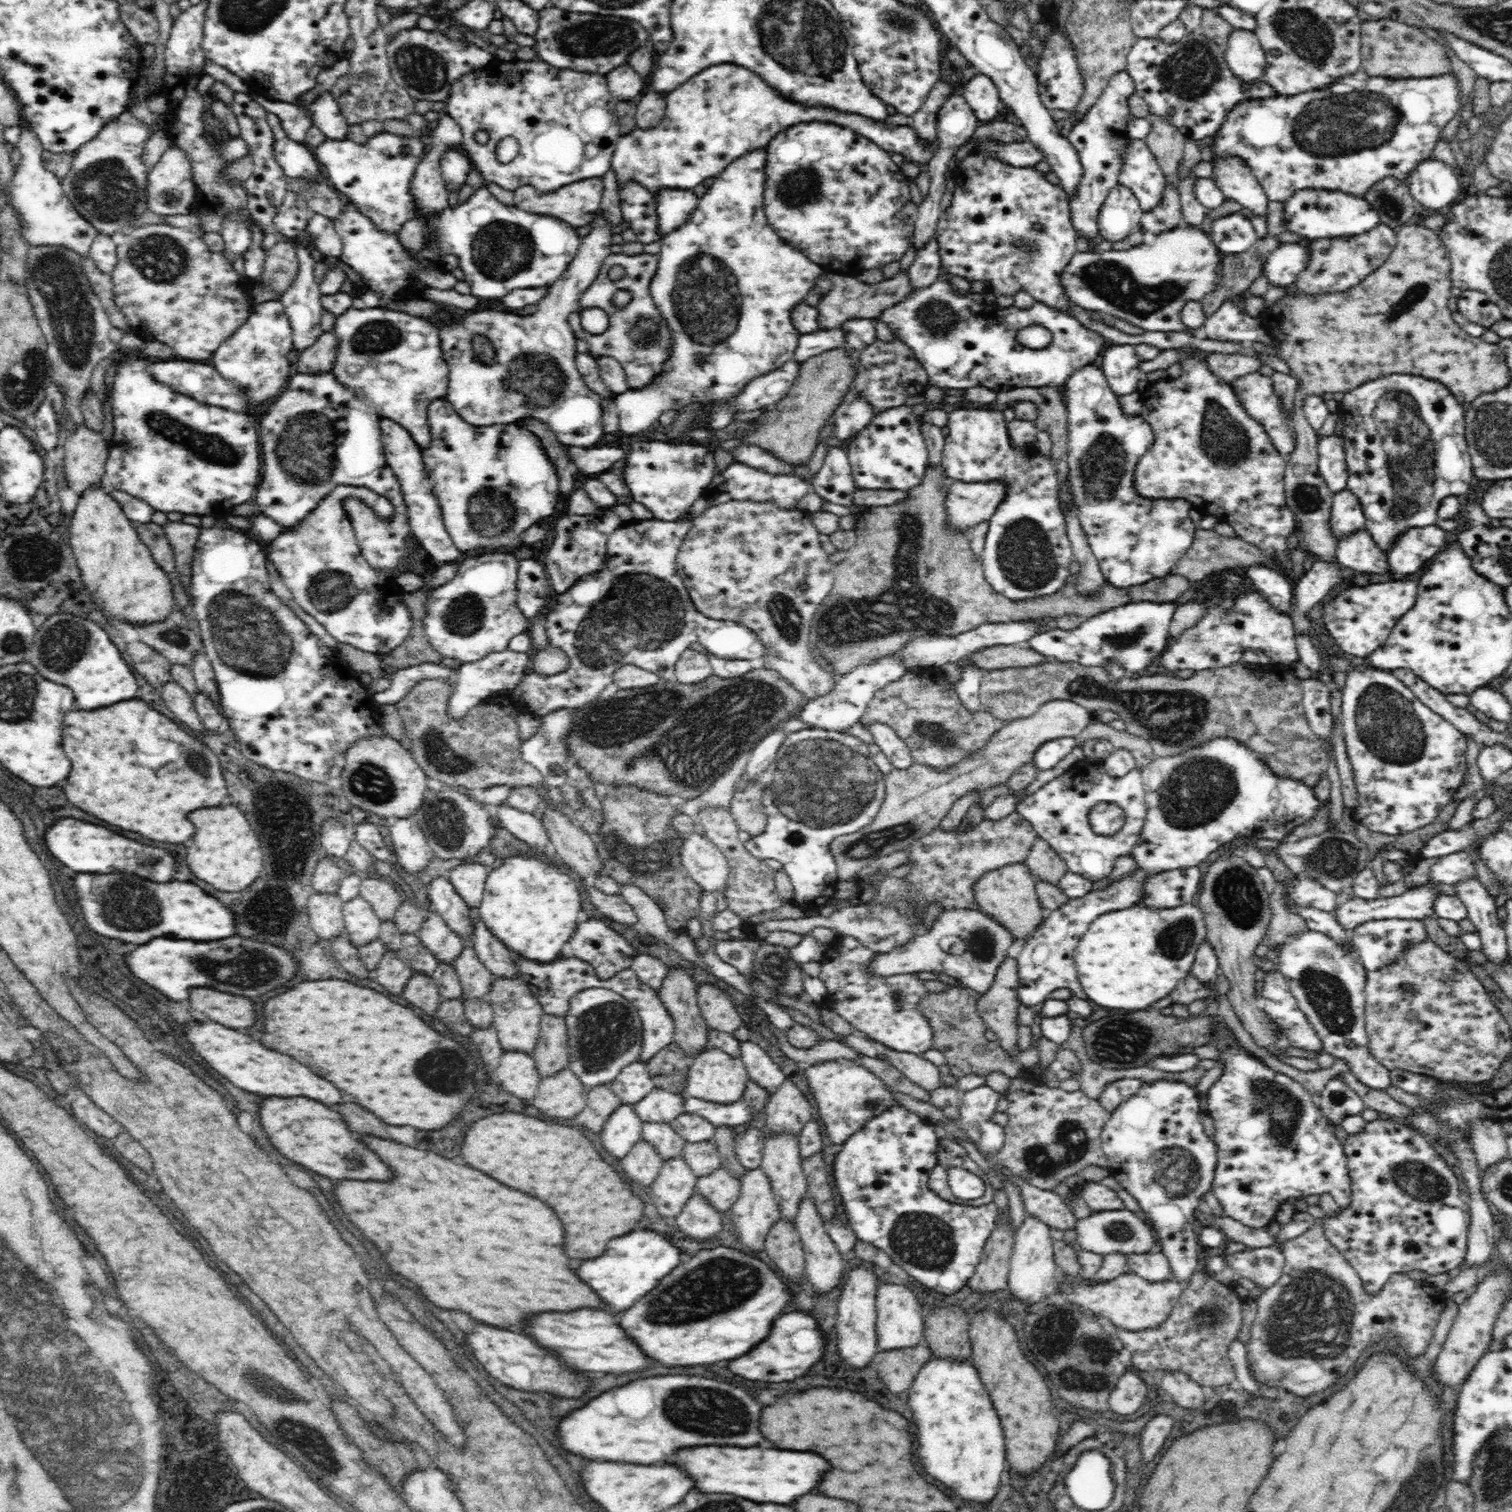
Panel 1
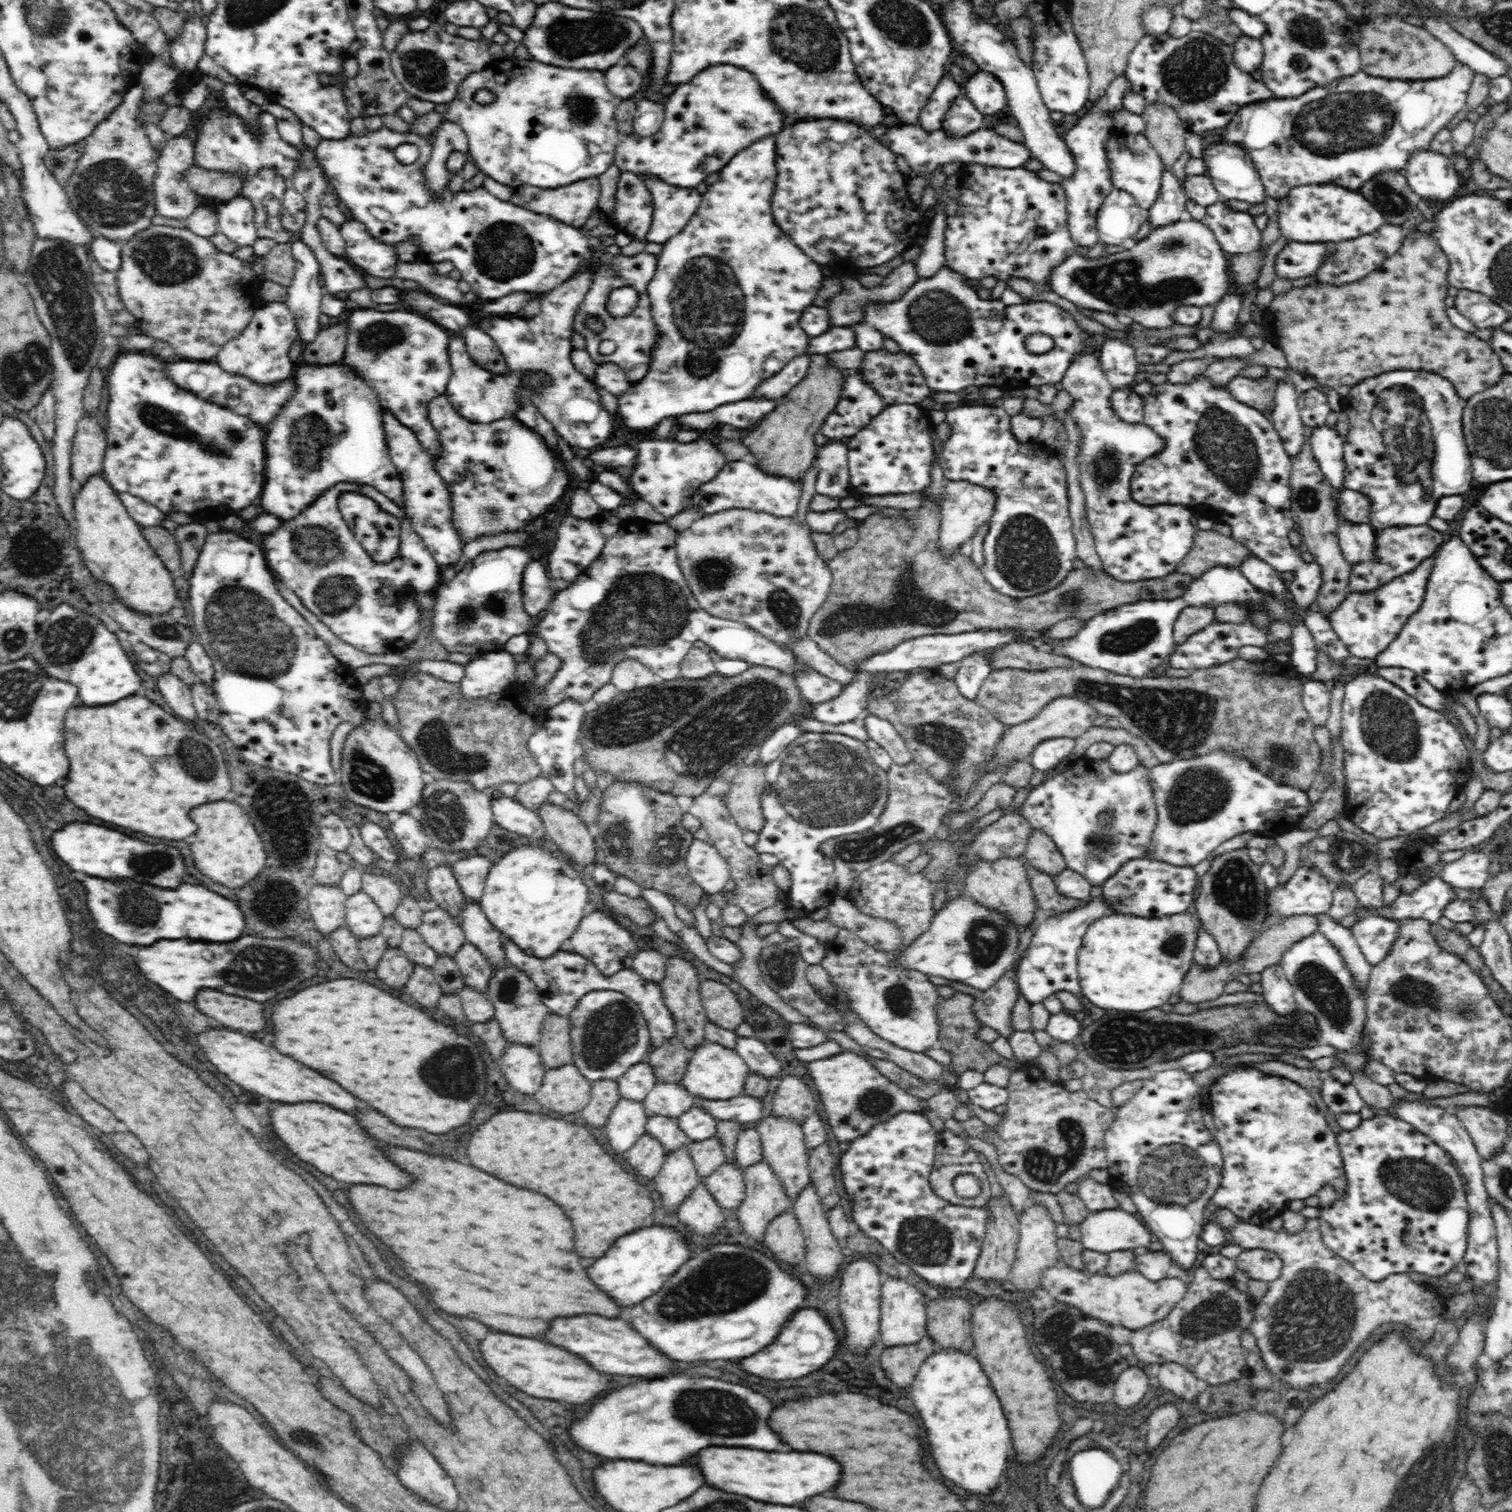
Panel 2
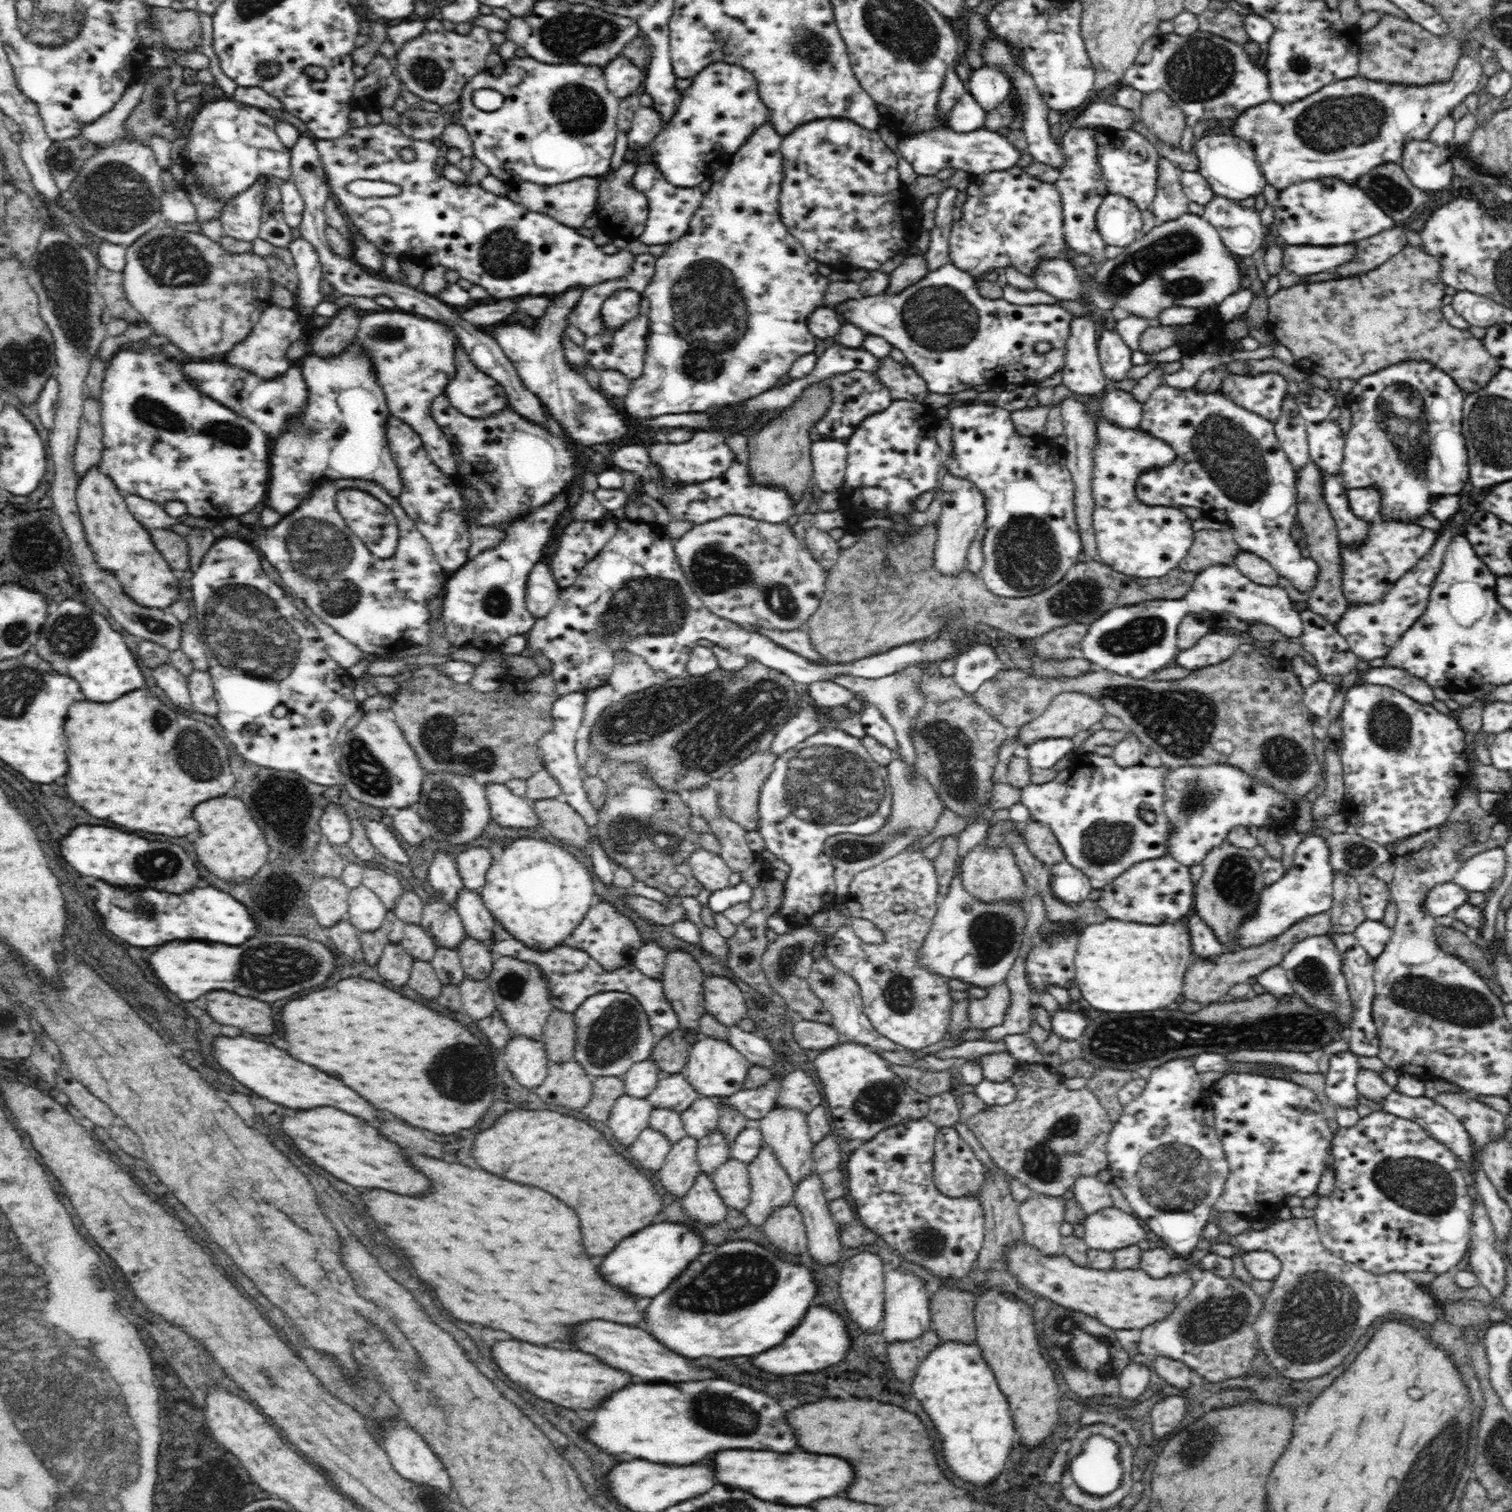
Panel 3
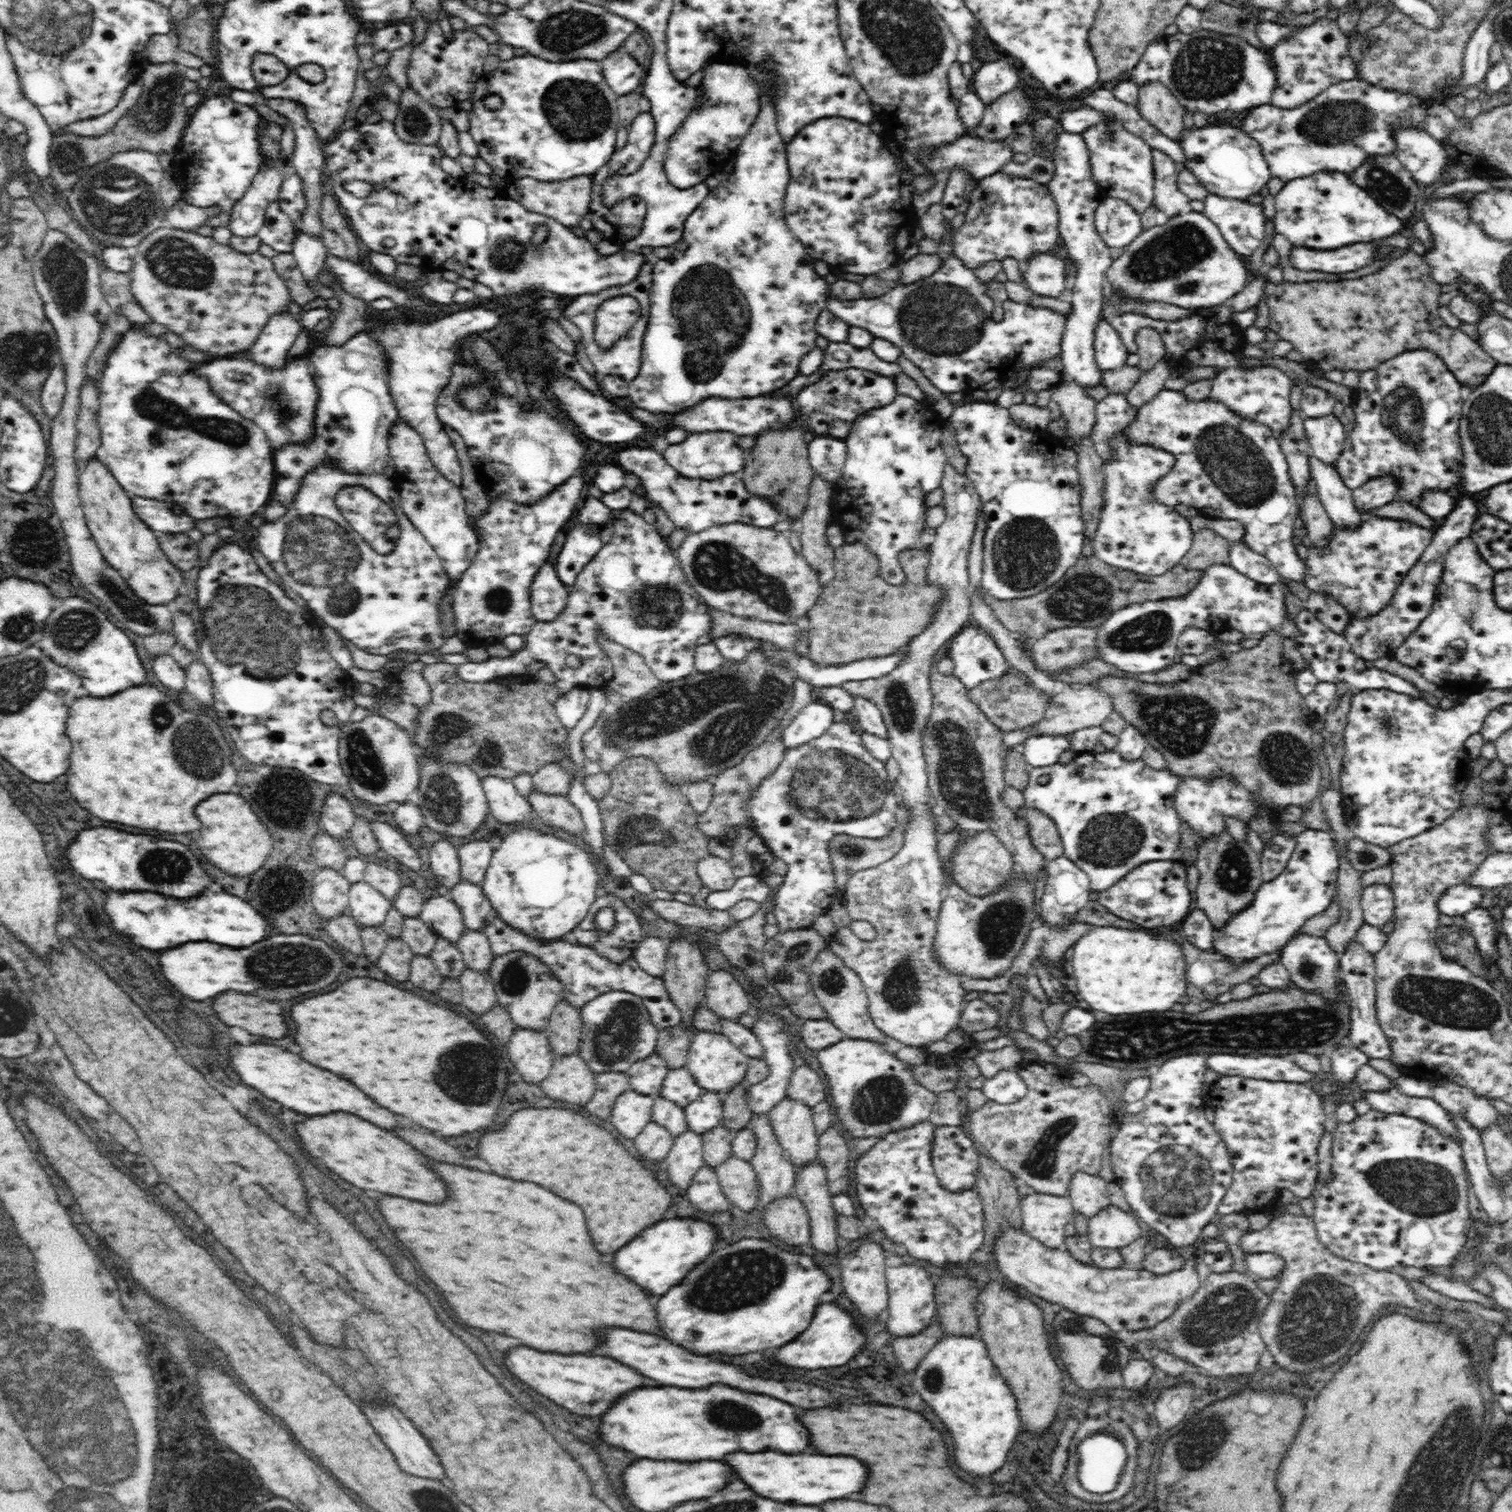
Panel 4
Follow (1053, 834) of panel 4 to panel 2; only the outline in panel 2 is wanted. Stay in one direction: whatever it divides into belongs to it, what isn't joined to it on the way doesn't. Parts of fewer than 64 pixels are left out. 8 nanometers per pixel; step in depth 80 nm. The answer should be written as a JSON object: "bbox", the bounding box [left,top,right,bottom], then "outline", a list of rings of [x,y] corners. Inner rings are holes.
{"bbox":[1024,830,1067,876],"outline":[[[1039,830],[1030,832],[1030,838],[1026,844],[1024,860],[1043,874],[1058,876],[1067,867],[1063,854],[1058,850],[1050,835],[1044,834]]]}

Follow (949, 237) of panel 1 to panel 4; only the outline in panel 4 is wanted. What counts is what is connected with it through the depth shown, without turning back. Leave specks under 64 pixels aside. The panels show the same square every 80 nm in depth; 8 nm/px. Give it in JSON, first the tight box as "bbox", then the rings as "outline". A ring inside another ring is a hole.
{"bbox":[951,171,1058,268],"outline":[[[998,171],[973,182],[968,200],[965,222],[954,231],[951,240],[953,255],[960,258],[966,267],[978,268],[984,262],[1002,261],[1008,256],[1024,265],[1031,255],[1056,248],[1058,209],[1045,184]]]}

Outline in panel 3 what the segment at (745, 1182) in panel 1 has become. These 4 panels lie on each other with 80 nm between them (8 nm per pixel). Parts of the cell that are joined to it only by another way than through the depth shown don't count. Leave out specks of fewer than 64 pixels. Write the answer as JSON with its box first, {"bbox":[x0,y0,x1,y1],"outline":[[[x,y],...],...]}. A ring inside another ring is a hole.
{"bbox":[742,1141,795,1230],"outline":[[[766,1141],[761,1143],[758,1154],[747,1164],[747,1169],[751,1195],[742,1214],[751,1225],[762,1230],[762,1224],[775,1207],[793,1202],[795,1185],[789,1178],[788,1171],[781,1166],[772,1145]]]}

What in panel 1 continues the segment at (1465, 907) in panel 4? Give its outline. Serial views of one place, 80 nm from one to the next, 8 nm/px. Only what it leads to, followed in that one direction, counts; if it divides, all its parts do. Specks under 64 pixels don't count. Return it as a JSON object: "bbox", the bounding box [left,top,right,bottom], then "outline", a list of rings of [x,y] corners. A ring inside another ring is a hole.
{"bbox":[1333,880,1441,931],"outline":[[[1430,880],[1428,884],[1423,886],[1414,887],[1406,890],[1404,894],[1399,894],[1394,897],[1378,897],[1373,899],[1363,899],[1360,897],[1352,896],[1340,901],[1339,905],[1335,908],[1333,915],[1336,922],[1340,924],[1342,928],[1348,931],[1354,930],[1360,924],[1368,922],[1370,920],[1386,920],[1391,918],[1399,918],[1406,920],[1424,921],[1426,918],[1438,916],[1435,914],[1433,906],[1438,895],[1441,895],[1436,889],[1432,889],[1433,885],[1437,885],[1438,882]]]}

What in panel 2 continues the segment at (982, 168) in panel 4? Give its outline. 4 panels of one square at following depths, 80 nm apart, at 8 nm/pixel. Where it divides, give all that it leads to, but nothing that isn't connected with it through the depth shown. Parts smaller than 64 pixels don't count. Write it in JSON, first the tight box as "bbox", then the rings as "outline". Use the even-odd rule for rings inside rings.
{"bbox":[867,124,1033,173],"outline":[[[899,124],[896,127],[887,127],[878,125],[874,130],[867,129],[880,142],[884,143],[897,156],[902,156],[914,172],[932,173],[934,169],[941,169],[946,163],[959,162],[962,165],[980,164],[981,166],[990,166],[991,168],[1006,168],[1016,170],[1024,167],[1025,164],[1033,159],[1033,155],[1025,143],[1015,143],[997,132],[994,132],[988,125],[984,128],[972,132],[966,136],[956,138],[953,135],[946,134],[941,128],[938,130],[924,130],[920,125]]]}

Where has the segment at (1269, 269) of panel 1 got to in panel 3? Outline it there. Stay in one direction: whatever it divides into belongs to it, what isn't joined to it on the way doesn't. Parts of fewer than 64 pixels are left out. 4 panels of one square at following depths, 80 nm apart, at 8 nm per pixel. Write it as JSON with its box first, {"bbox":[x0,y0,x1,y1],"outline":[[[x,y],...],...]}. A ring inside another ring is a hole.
{"bbox":[1282,243,1357,276],"outline":[[[1355,243],[1346,245],[1287,245],[1282,257],[1283,268],[1308,276],[1318,272],[1332,272],[1340,266],[1352,264],[1357,258]]]}

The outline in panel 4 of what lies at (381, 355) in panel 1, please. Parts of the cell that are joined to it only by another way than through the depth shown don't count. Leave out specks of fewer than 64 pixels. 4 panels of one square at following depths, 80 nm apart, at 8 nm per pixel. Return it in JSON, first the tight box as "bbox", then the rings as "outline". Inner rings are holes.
{"bbox":[368,308,502,487],"outline":[[[473,308],[470,310],[462,310],[462,312],[456,312],[456,314],[452,314],[452,316],[448,316],[448,318],[442,318],[442,320],[436,320],[436,322],[400,322],[400,320],[373,320],[368,325],[371,325],[372,330],[377,330],[377,339],[380,342],[381,346],[385,347],[385,354],[389,355],[389,368],[388,368],[388,383],[389,383],[389,391],[390,394],[394,394],[394,404],[397,406],[397,411],[401,415],[401,418],[406,424],[410,426],[410,428],[414,428],[416,432],[420,433],[420,436],[423,438],[425,447],[427,448],[429,457],[431,461],[434,463],[434,466],[445,476],[446,479],[452,481],[457,487],[461,486],[462,480],[462,468],[460,467],[460,462],[458,461],[458,456],[456,455],[456,450],[454,449],[454,445],[452,445],[452,441],[446,432],[444,431],[444,425],[441,423],[441,419],[438,418],[436,405],[437,405],[437,395],[444,390],[444,387],[450,380],[452,366],[455,365],[456,362],[456,352],[459,350],[457,347],[458,340],[460,338],[464,338],[466,334],[473,334],[476,332],[480,332],[480,330],[490,330],[490,328],[494,328],[496,324],[500,324],[500,318],[502,318],[502,310],[490,310],[490,308]]]}

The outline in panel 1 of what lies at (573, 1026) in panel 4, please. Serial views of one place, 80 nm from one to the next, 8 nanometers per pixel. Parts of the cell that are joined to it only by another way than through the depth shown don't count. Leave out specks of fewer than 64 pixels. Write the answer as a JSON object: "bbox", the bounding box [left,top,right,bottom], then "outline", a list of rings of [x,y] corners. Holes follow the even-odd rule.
{"bbox":[531,1015,568,1077],"outline":[[[545,1015],[541,1018],[538,1043],[531,1054],[541,1077],[568,1067],[568,1033],[564,1017]]]}

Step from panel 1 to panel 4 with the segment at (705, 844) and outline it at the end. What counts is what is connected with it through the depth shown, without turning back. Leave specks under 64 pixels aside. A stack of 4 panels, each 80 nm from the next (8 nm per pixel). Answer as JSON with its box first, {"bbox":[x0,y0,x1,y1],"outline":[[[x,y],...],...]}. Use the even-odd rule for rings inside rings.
{"bbox":[696,855,736,891],"outline":[[[710,855],[702,858],[696,865],[702,886],[711,891],[728,890],[736,882],[730,860]]]}

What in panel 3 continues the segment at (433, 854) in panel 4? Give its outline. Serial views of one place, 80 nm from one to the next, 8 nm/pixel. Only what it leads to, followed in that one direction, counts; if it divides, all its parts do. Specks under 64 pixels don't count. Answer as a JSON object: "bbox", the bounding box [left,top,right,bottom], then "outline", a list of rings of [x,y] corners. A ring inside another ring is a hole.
{"bbox":[424,852,463,906],"outline":[[[438,852],[436,858],[432,860],[432,866],[424,870],[424,875],[430,886],[437,890],[437,896],[446,904],[455,906],[456,898],[463,888],[463,882],[452,856]]]}

